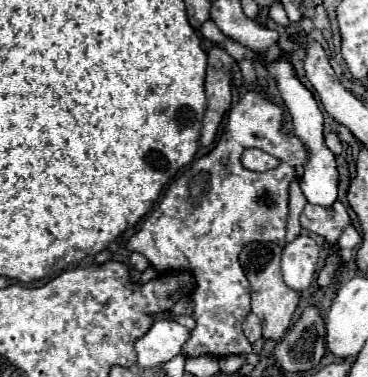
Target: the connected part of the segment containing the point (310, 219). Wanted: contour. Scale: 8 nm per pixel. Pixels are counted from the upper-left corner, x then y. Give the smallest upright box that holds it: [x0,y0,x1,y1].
[300,201,350,243]

